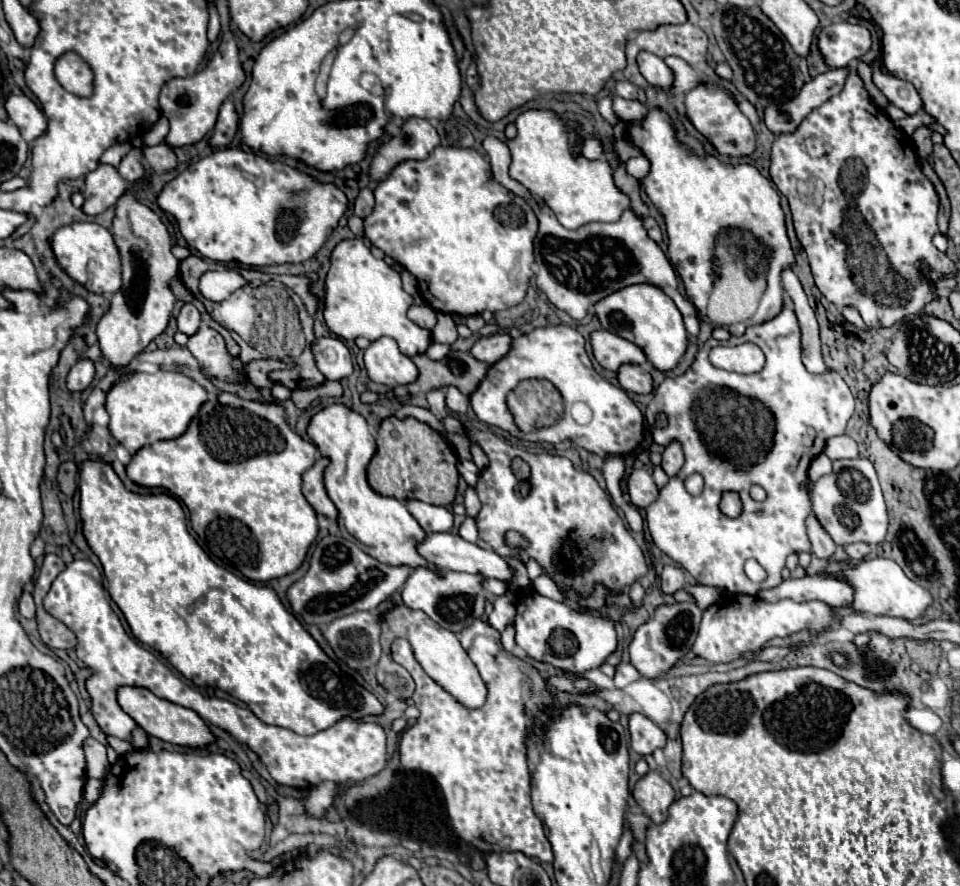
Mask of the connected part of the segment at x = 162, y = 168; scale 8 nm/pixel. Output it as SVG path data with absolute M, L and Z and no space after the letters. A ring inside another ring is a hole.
M158 144L158 146L144 148L144 154L146 154L146 162L150 164L150 168L152 168L156 174L172 172L172 170L178 166L178 160L176 160L174 150L168 148L166 144Z

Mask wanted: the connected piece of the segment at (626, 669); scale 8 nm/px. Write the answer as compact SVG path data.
M620 662L616 666L616 674L614 674L614 684L616 688L626 688L628 684L640 680L638 672L634 672L634 666L630 662Z

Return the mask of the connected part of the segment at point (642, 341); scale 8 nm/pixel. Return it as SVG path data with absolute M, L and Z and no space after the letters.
M650 284L622 288L622 292L606 296L606 300L600 300L594 308L604 330L640 346L648 362L660 372L672 370L688 348L688 334L682 322L682 314L678 312L678 308L674 308L674 302L664 292L650 288Z

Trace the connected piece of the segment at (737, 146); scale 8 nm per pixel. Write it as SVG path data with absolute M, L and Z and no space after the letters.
M712 82L698 86L686 94L684 104L686 104L686 112L688 112L688 118L694 124L694 128L702 136L706 136L720 154L750 156L754 152L754 148L756 148L754 128L752 128L750 120L738 110L736 102L730 98L730 94L722 86L712 84Z

